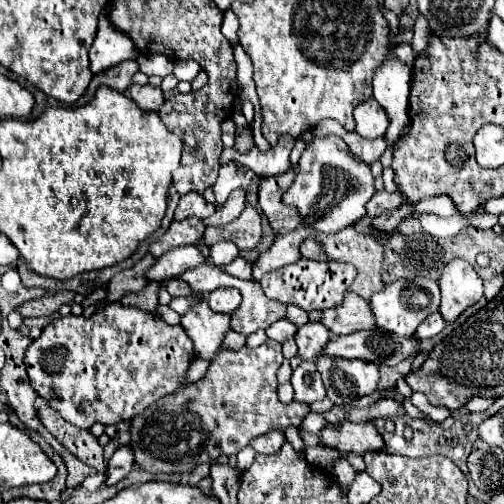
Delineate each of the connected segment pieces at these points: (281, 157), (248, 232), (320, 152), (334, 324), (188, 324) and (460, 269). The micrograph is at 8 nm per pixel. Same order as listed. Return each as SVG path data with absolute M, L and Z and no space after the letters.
M280 135L278 145L270 147L268 151L260 151L254 143L254 147L248 153L239 153L234 148L224 148L219 162L221 165L229 161L236 161L248 169L252 169L258 177L268 177L274 173L288 171L290 165L290 151L294 147L294 139L290 135Z
M247 205L240 217L222 227L206 227L204 243L212 247L218 241L232 241L238 249L254 249L262 235L262 216L258 210Z
M326 135L312 137L312 141L306 145L298 161L296 177L290 189L284 193L282 203L298 209L300 219L306 227L312 227L324 235L332 235L362 219L366 215L366 203L374 193L374 177L368 177L368 171L360 171L360 159L352 157L342 139Z
M346 291L344 301L338 307L322 311L320 323L334 335L348 335L362 329L376 329L372 313L368 313L368 303L356 293Z
M200 299L188 313L182 315L180 325L192 337L196 355L202 359L212 359L212 355L220 349L226 331L230 329L230 315L212 311L208 303Z
M450 261L440 277L440 289L442 289L440 315L444 317L444 321L452 323L460 317L464 309L480 301L482 279L466 261Z

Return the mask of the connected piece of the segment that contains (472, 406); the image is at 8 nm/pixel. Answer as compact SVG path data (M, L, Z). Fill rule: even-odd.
M472 397L466 403L466 409L468 411L486 411L494 401L496 401L496 397L490 397L490 399L486 399L486 397Z

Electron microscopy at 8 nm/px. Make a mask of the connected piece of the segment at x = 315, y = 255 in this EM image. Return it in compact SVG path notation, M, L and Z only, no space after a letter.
M306 239L300 245L300 255L306 257L306 259L326 259L326 255L320 251L320 247L318 247L318 243L314 239Z

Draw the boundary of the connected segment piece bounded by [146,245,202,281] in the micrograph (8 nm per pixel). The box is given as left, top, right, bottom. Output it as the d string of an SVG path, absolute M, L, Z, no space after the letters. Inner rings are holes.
M194 245L170 249L168 253L156 259L156 265L152 265L146 273L146 279L148 281L168 281L170 277L184 273L184 269L192 269L192 265L202 265L200 253L196 253Z

